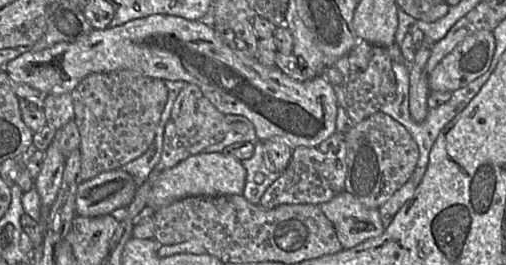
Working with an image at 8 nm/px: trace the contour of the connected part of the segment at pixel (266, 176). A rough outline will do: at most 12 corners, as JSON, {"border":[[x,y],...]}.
{"border":[[263,141],[242,161],[246,169],[243,195],[258,204],[282,172],[269,171],[263,161]]}

